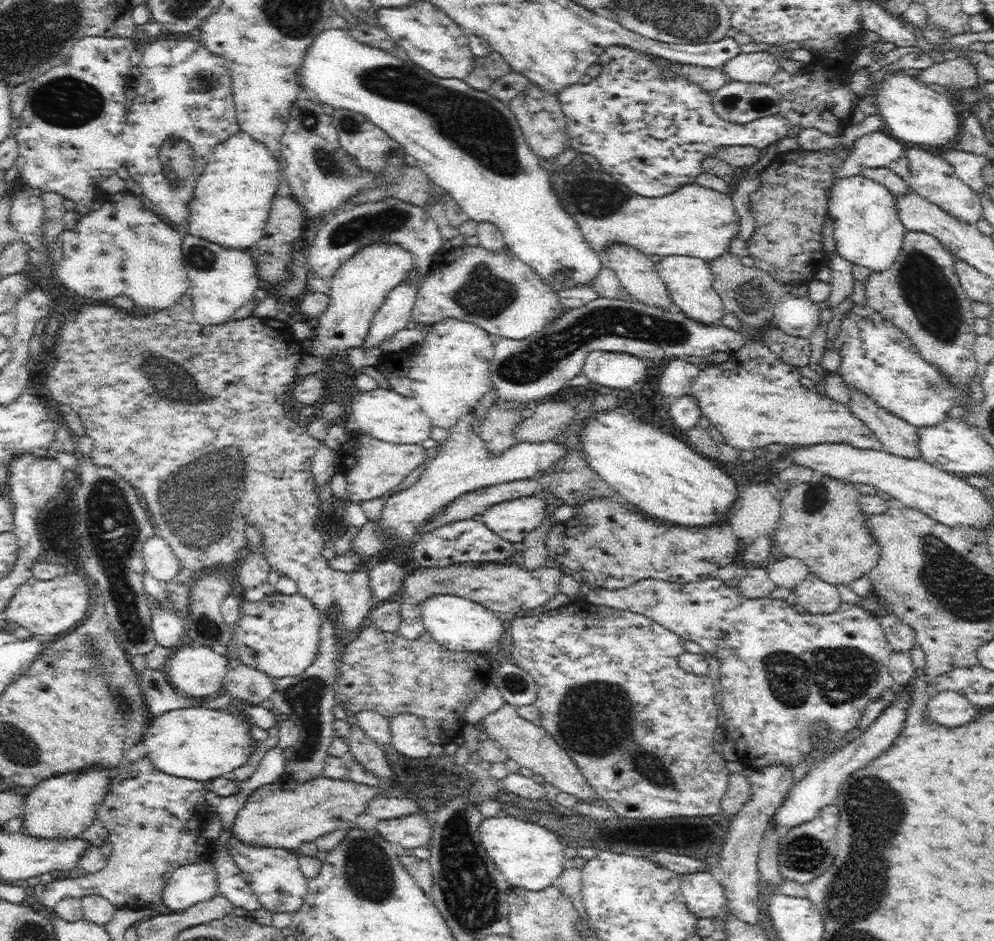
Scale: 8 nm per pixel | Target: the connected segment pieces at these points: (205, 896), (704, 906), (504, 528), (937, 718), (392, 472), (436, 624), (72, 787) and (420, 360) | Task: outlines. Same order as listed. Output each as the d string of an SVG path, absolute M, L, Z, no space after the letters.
M202 860L174 870L163 888L160 906L180 912L197 902L211 899L217 893L217 872L213 863Z
M710 871L683 874L681 894L688 911L702 918L716 918L726 907L723 886L714 879Z
M536 495L526 496L494 504L480 517L500 538L522 543L523 538L542 524L547 505Z
M944 690L934 693L926 703L925 713L930 721L954 728L972 722L978 716L976 708L963 694Z
M362 433L360 438L351 440L345 449L354 456L354 468L344 475L347 479L347 500L362 504L365 501L384 498L386 492L398 486L406 477L427 460L422 444L396 444L377 440Z
M453 594L430 595L421 604L422 622L425 630L432 638L442 646L453 651L464 651L481 653L490 656L500 655L500 637L504 631L504 621L501 615L484 607L480 603L474 602L469 598L460 597Z
M98 765L78 772L68 772L62 776L45 778L31 793L25 795L25 810L22 818L22 831L38 839L71 839L84 832L96 816L96 810L104 794L108 792L111 770Z
M444 319L431 324L431 330L422 342L413 343L396 354L382 357L379 362L382 366L380 370L393 391L418 401L433 425L450 429L462 416L472 413L480 398L493 386L489 368L494 354L494 340L494 336L476 326L476 323Z

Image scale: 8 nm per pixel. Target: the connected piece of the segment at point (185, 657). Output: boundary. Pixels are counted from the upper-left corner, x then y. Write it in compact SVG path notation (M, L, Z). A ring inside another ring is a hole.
M185 643L172 652L165 670L168 682L176 689L176 693L200 699L208 695L215 695L215 692L225 686L229 673L226 670L227 663L226 654L218 654L208 646L192 647Z

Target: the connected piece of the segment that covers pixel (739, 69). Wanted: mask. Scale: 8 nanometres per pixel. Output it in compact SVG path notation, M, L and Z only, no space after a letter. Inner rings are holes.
M768 51L738 53L733 59L730 59L723 67L723 71L729 74L730 80L736 82L764 83L766 84L775 72L782 69L778 64L781 57L791 58L791 51L784 52L783 55L776 56Z

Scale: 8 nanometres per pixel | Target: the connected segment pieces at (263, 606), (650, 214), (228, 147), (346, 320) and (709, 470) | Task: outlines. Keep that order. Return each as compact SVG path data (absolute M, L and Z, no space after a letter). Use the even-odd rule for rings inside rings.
M274 590L261 600L240 602L240 618L232 627L236 632L239 658L246 666L263 670L271 678L302 674L314 662L320 646L321 612L300 593L282 594Z
M577 159L570 166L561 166L552 171L551 181L559 205L574 217L586 242L599 253L610 244L629 244L649 256L682 255L711 262L728 253L731 241L739 234L740 219L730 193L721 193L698 183L681 186L658 198L646 198L618 182L606 171L592 170Z
M239 130L232 134L226 142L218 144L212 152L212 158L197 178L194 198L190 203L190 214L186 226L187 232L194 237L200 237L208 242L215 242L220 246L240 248L249 250L257 244L264 236L264 227L268 220L273 196L278 188L281 164L274 158L274 155L266 150L261 142L254 140L250 134Z
M370 243L354 253L354 256L338 267L330 282L330 300L326 310L316 318L316 338L311 340L311 347L304 352L312 358L332 358L327 366L332 368L332 363L340 353L352 347L364 344L372 318L384 304L386 295L407 278L409 271L414 270L414 255L408 250L394 243Z
M600 412L586 424L586 428L581 429L579 444L586 454L589 467L618 495L662 521L680 526L710 526L726 521L728 512L739 498L736 482L718 466L714 466L710 459L696 453L683 439L674 438L654 425L648 426L638 418L626 418L618 412Z

